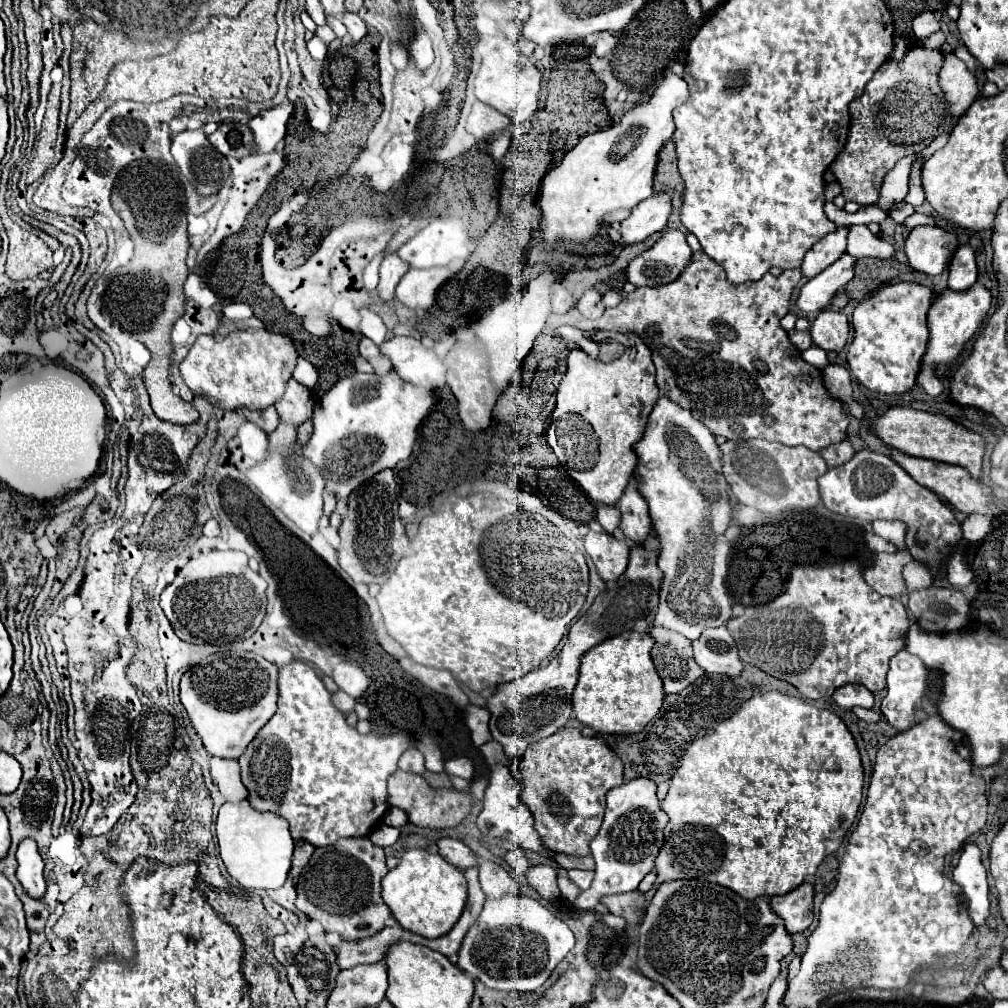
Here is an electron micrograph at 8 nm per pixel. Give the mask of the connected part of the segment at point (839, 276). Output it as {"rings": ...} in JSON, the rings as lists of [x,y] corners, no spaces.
{"rings":[[[843,254],[833,266],[825,268],[819,276],[811,278],[801,288],[801,294],[797,298],[799,310],[803,310],[807,314],[823,310],[831,302],[833,294],[853,278],[855,262],[857,262],[855,256]]]}

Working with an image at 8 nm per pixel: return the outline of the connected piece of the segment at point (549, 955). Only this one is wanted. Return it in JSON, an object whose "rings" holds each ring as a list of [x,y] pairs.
{"rings":[[[507,894],[503,898],[487,898],[481,910],[481,920],[477,916],[475,924],[467,930],[461,948],[457,952],[457,966],[469,976],[481,980],[485,986],[495,990],[509,992],[531,992],[543,986],[543,982],[551,976],[553,968],[567,956],[567,952],[575,946],[575,936],[569,926],[555,918],[539,900],[525,894]]]}

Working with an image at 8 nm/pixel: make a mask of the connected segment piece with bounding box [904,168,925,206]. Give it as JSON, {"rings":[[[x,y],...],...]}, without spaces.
{"rings":[[[913,168],[913,174],[911,174],[911,186],[909,186],[909,192],[904,198],[904,201],[912,204],[912,206],[921,206],[925,202],[925,192],[919,190],[919,184],[921,184],[921,178],[919,178],[919,170]]]}

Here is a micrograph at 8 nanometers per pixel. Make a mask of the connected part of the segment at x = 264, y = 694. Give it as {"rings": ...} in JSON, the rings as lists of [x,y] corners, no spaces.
{"rings":[[[229,652],[229,654],[213,654],[189,668],[181,678],[181,702],[189,714],[189,720],[197,734],[203,740],[203,746],[211,756],[219,758],[239,758],[247,744],[253,740],[255,732],[263,728],[263,724],[277,710],[277,666],[267,662],[255,652]]]}

